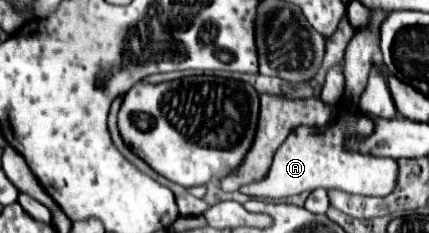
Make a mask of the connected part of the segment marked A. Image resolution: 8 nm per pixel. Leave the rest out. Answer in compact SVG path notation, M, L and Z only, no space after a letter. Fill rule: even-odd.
M339 103L337 117L327 125L325 133L311 129L311 127L297 127L291 131L291 135L285 139L285 143L277 149L273 163L267 171L267 175L259 181L243 185L239 191L249 197L291 197L299 195L303 191L315 191L319 187L323 189L341 189L347 193L357 195L375 195L385 197L395 189L397 181L397 161L389 157L373 157L373 155L361 155L357 151L347 151L343 147L343 141L347 135L363 135L367 137L373 133L373 121L369 121L365 115L355 115L357 109L347 107L347 103Z

